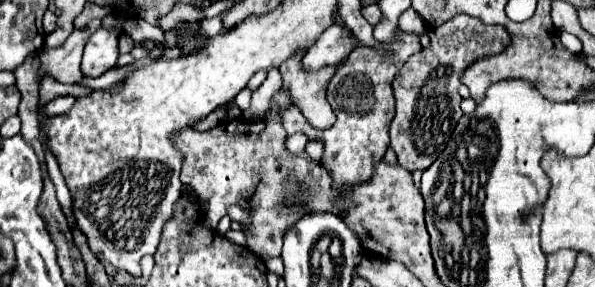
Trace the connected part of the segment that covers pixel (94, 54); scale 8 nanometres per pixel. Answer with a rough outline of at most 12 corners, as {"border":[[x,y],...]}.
{"border":[[100,27],[84,47],[80,71],[100,77],[116,65],[120,27]]}

